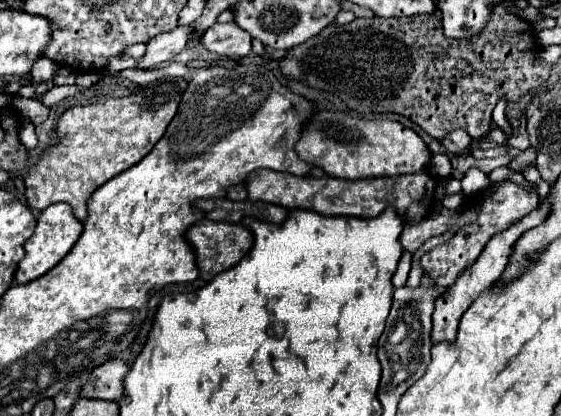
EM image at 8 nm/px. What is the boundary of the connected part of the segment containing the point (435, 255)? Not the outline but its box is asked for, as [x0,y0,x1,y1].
[421,181,539,287]

